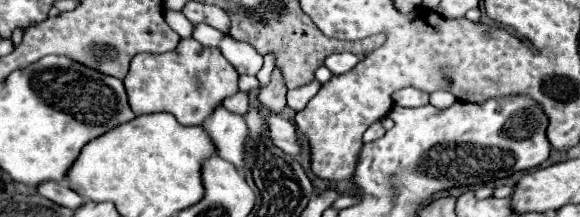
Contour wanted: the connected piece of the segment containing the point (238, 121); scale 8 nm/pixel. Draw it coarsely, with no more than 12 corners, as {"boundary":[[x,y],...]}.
{"boundary":[[218,106],[202,126],[218,156],[242,168],[248,126]]}

